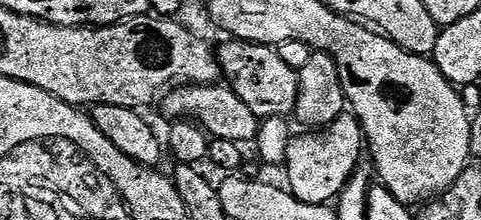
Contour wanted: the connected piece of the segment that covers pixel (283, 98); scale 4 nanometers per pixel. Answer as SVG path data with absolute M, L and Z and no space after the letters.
M226 40L226 45L219 49L219 60L224 76L230 77L232 91L254 110L261 119L267 117L288 118L297 108L300 94L298 70L283 63L272 45L257 45L253 41Z

